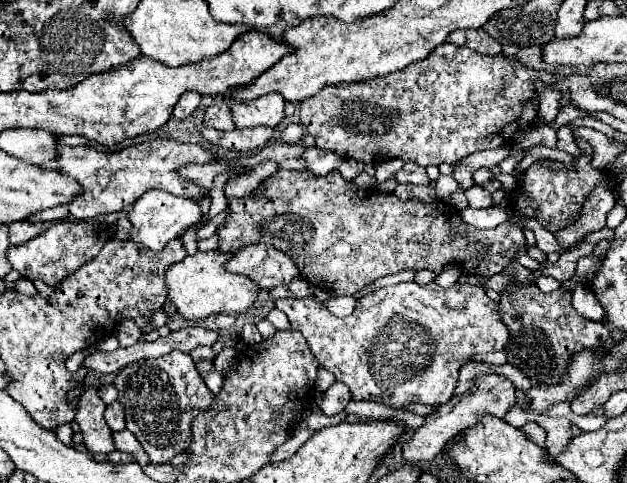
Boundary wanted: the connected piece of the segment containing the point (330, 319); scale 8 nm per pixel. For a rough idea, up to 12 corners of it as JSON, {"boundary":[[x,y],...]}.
{"boundary":[[415,281],[335,317],[275,309],[319,365],[395,409],[453,397],[459,369],[503,351],[483,287]]}

